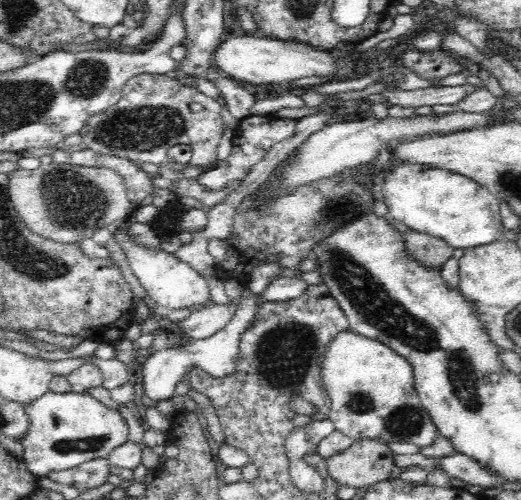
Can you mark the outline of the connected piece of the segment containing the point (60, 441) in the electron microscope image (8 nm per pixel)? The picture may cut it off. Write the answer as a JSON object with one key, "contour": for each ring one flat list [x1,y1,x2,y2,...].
{"contour":[[50,390,38,399,23,404,27,422,25,432,17,441,24,450,20,458,34,476,45,476,50,471,66,471,92,458,106,458,107,453,127,441,128,426,120,412,106,408,90,393,55,393]]}

